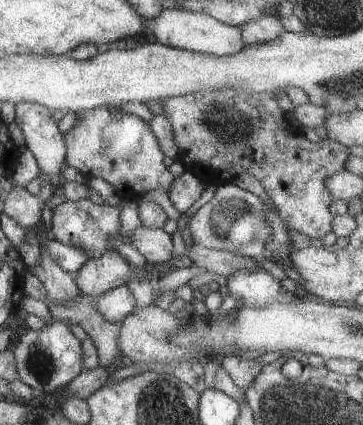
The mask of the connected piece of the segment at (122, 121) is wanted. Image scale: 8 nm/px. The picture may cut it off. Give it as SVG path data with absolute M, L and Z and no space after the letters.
M113 105L81 111L79 122L62 134L62 140L66 149L64 160L66 165L77 169L87 181L99 180L110 184L121 201L137 202L145 192L155 188L168 191L171 182L175 180L163 163L164 155L147 123L137 116L120 113Z

